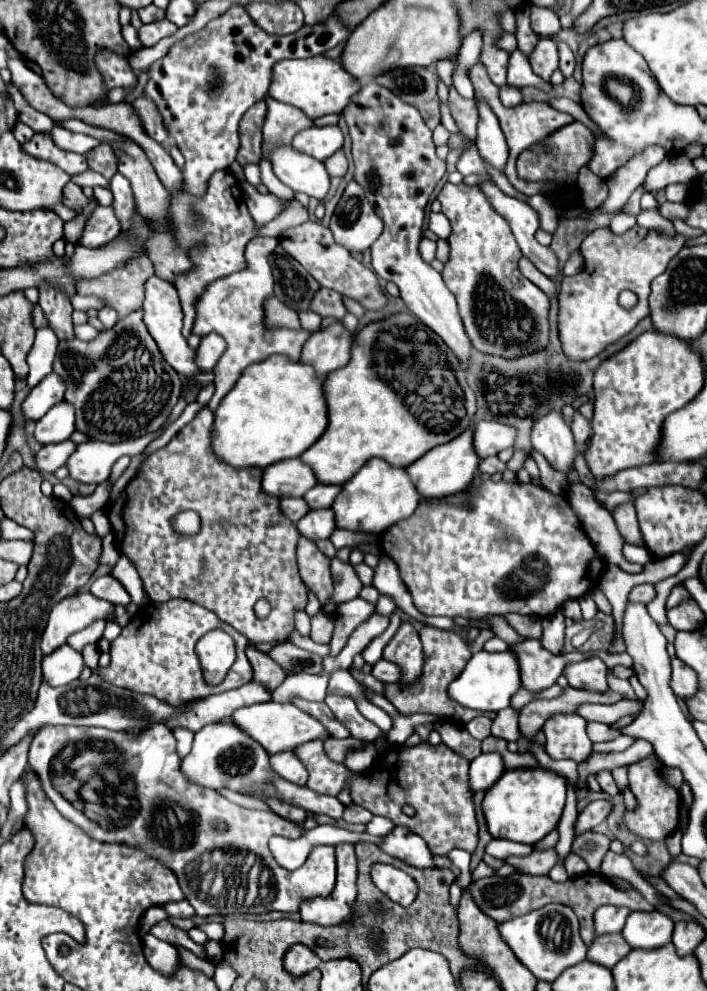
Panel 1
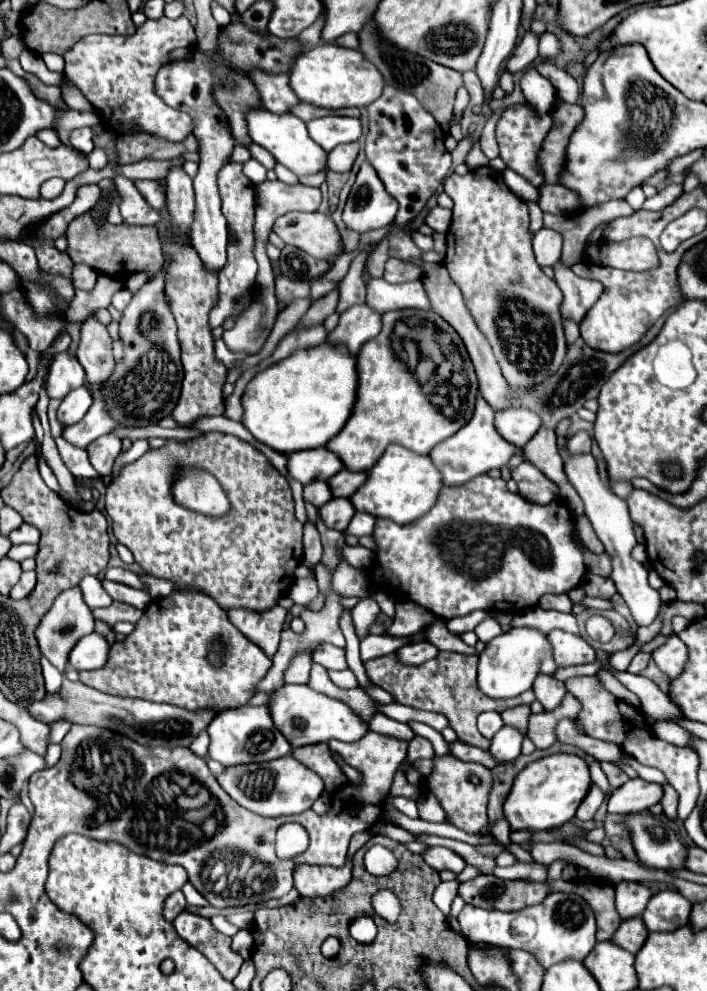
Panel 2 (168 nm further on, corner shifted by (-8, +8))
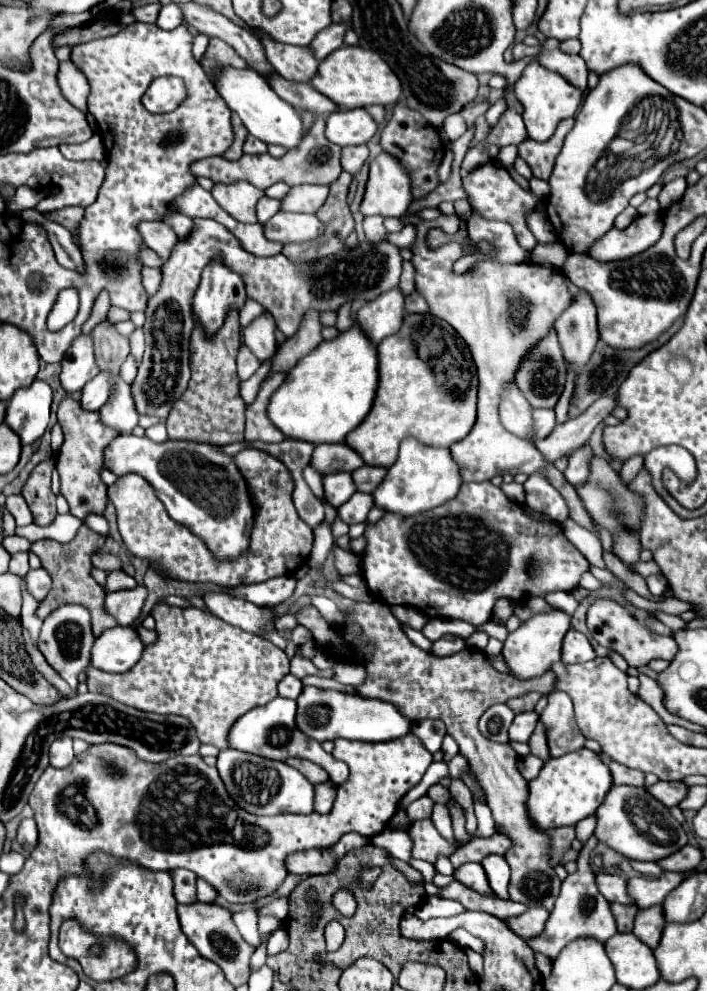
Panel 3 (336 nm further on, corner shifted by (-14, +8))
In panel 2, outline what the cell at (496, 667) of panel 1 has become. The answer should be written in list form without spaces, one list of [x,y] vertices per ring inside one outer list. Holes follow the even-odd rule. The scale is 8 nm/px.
[[[519,627],[495,637],[493,641],[487,643],[485,651],[479,653],[477,685],[485,695],[493,699],[507,699],[507,697],[517,697],[527,689],[531,689],[535,675],[555,673],[555,671],[557,671],[557,665],[553,661],[553,653],[545,635],[535,629]]]

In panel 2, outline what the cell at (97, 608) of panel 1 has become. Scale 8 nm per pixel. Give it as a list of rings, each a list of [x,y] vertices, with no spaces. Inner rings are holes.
[[[71,587],[67,591],[63,591],[53,607],[45,613],[45,619],[41,619],[41,627],[37,627],[37,641],[39,641],[39,647],[43,651],[43,655],[55,665],[55,667],[61,667],[65,671],[65,663],[67,663],[67,655],[69,651],[73,649],[73,645],[83,637],[83,635],[89,635],[93,633],[93,625],[95,625],[95,619],[93,619],[93,613],[89,609],[89,605],[85,603],[83,599],[83,593],[79,587]]]

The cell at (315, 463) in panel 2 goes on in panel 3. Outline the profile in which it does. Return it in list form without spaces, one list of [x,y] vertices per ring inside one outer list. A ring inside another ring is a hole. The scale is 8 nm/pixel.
[[[323,443],[317,445],[311,457],[311,467],[323,475],[339,471],[355,471],[363,467],[361,455],[353,451],[347,443]]]

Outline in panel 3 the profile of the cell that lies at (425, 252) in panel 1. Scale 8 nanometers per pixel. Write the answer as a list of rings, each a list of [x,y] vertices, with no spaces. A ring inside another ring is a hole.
[[[407,225],[407,227],[403,227],[397,233],[389,233],[385,241],[387,243],[393,243],[397,247],[411,247],[413,241],[415,241],[415,227],[413,225]]]

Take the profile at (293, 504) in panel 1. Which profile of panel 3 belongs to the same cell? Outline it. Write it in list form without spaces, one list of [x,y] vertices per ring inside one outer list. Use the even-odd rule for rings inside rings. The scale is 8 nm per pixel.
[[[347,471],[325,475],[323,477],[323,489],[325,489],[327,503],[333,505],[335,509],[341,507],[357,491],[355,483],[353,483],[353,477]]]

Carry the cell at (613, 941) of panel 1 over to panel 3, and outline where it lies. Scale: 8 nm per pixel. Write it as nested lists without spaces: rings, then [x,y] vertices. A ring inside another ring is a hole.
[[[655,905],[655,907],[647,907],[641,909],[635,917],[635,927],[633,933],[651,949],[655,949],[659,945],[663,927],[665,927],[665,915],[663,915],[663,907]]]

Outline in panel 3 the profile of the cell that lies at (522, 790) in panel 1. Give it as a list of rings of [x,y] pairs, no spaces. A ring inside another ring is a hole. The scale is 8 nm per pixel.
[[[583,747],[575,753],[545,761],[541,773],[529,781],[529,815],[539,829],[553,829],[549,823],[555,823],[555,827],[575,825],[597,811],[611,787],[613,777],[609,767],[597,753]]]

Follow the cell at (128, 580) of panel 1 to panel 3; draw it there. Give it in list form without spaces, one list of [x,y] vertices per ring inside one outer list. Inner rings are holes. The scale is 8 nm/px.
[[[113,571],[113,573],[107,573],[107,583],[105,583],[105,593],[113,593],[113,591],[119,591],[119,589],[131,589],[135,587],[135,579],[131,575],[127,575],[125,571]]]

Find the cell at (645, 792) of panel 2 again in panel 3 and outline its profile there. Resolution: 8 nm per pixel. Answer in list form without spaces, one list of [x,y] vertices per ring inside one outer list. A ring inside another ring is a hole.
[[[659,781],[659,783],[655,783],[653,787],[647,787],[647,789],[651,789],[651,795],[659,797],[659,801],[663,805],[675,807],[687,797],[689,787],[685,783],[679,783],[679,781]]]

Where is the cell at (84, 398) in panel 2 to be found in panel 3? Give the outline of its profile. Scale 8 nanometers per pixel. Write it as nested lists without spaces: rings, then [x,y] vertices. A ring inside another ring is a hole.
[[[103,371],[95,379],[91,379],[83,387],[83,397],[81,397],[83,409],[99,411],[103,407],[103,403],[109,399],[113,385],[115,385],[115,381],[113,381],[113,375],[109,371]]]

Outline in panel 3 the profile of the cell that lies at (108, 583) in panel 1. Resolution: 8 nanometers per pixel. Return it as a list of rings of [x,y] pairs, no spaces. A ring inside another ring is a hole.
[[[137,585],[135,589],[107,593],[103,607],[111,617],[117,619],[119,625],[127,627],[139,617],[145,597],[147,597],[147,589],[143,585]]]

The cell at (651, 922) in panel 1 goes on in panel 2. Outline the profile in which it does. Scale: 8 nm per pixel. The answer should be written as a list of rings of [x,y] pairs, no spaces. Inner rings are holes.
[[[659,891],[649,899],[641,919],[649,933],[675,931],[689,921],[691,903],[677,891]]]

